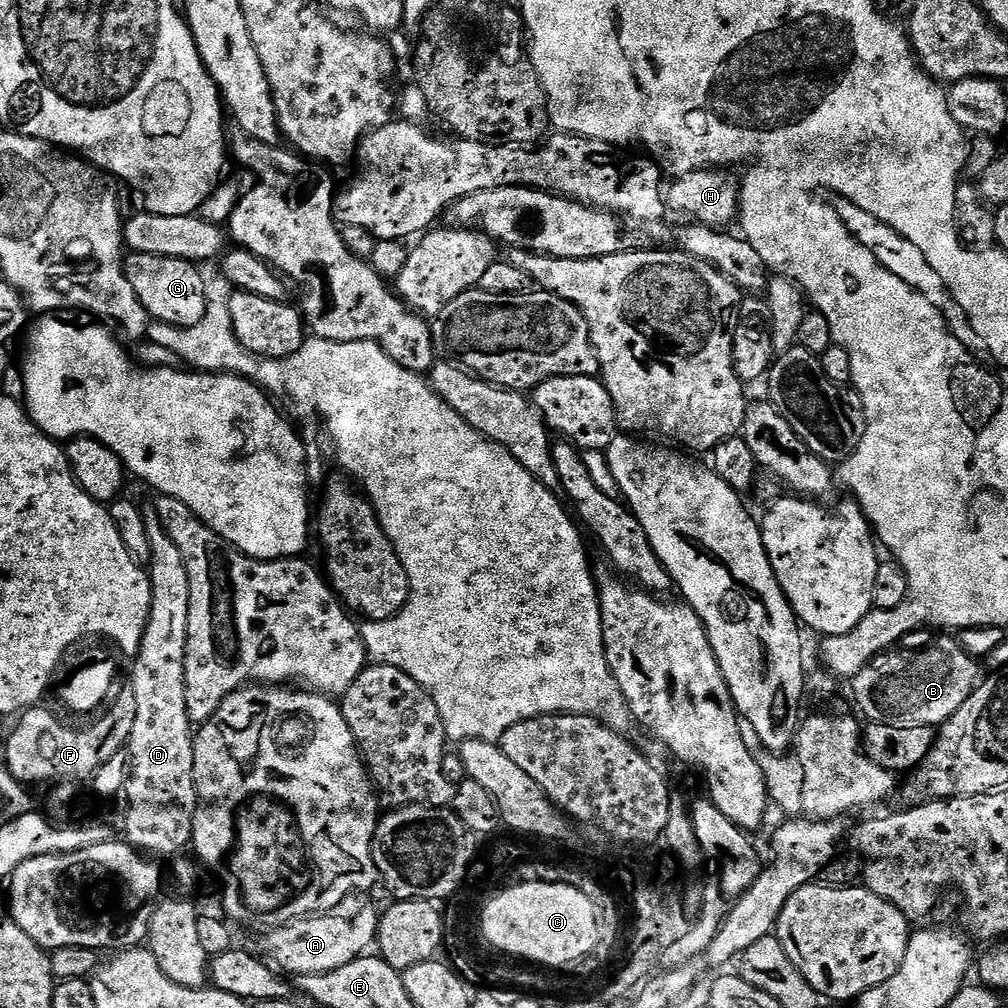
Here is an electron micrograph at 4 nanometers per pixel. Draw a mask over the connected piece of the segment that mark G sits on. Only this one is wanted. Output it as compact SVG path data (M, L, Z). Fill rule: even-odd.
M132 252L124 257L126 278L130 286L134 286L134 294L138 294L149 317L161 324L173 324L179 328L189 328L202 322L210 303L204 276L196 268L199 267L191 260L166 258L141 252Z

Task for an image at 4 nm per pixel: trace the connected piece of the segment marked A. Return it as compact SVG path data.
M349 897L333 913L292 921L271 929L264 940L264 948L275 965L287 975L309 976L329 973L365 955L375 943L379 924L379 909L366 902L365 897Z

